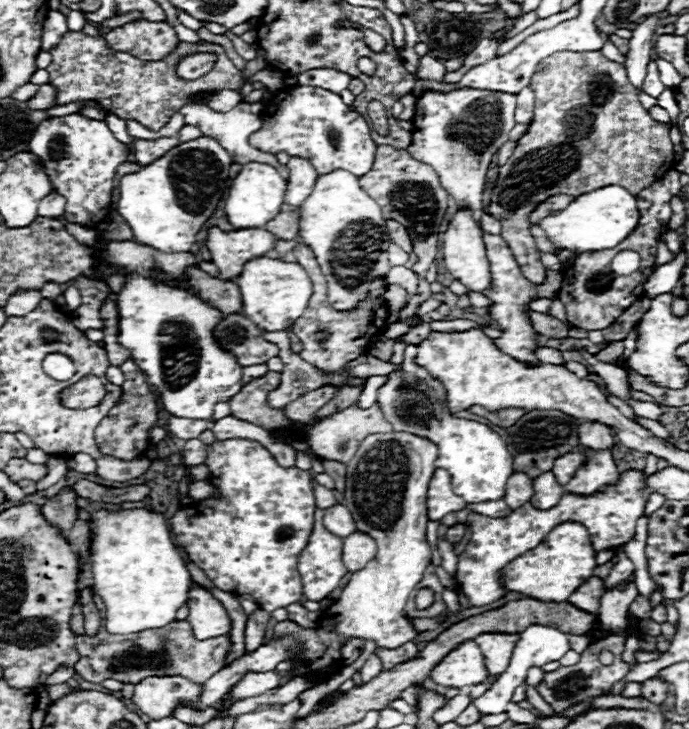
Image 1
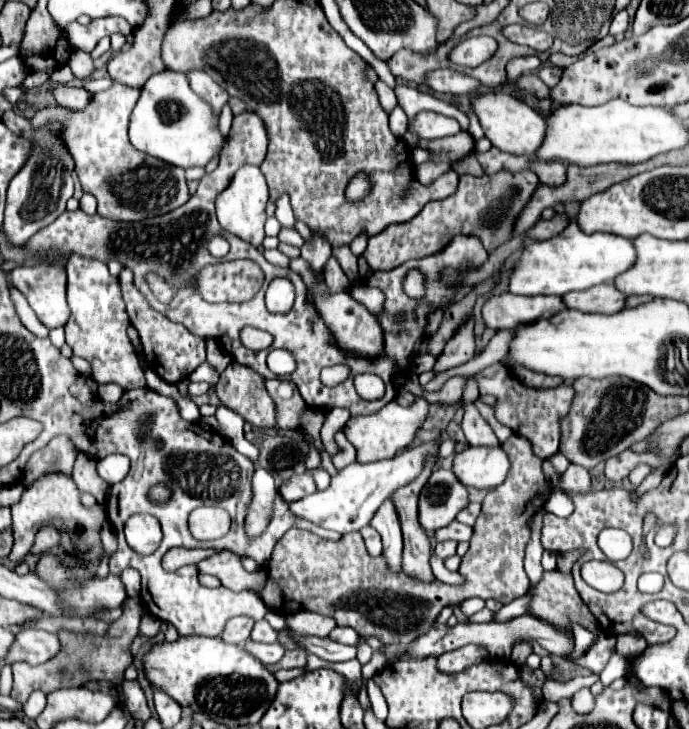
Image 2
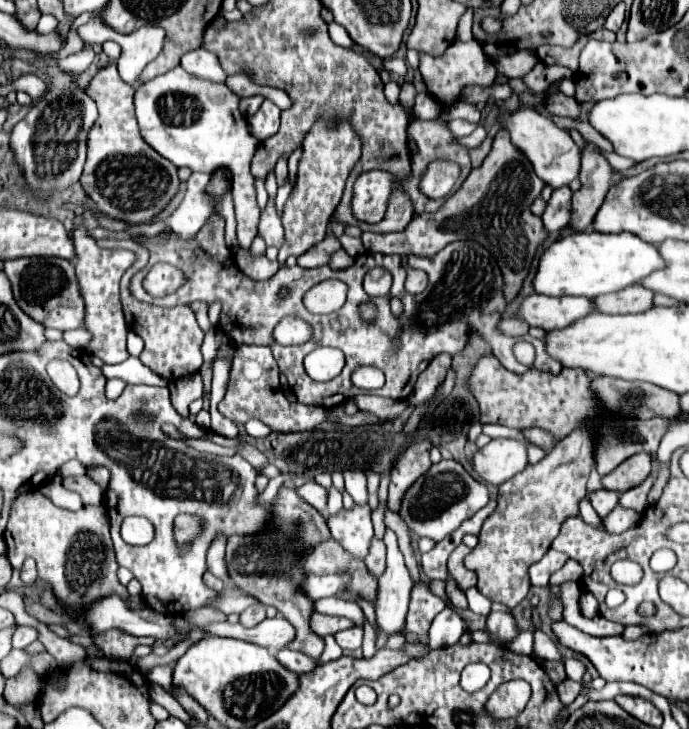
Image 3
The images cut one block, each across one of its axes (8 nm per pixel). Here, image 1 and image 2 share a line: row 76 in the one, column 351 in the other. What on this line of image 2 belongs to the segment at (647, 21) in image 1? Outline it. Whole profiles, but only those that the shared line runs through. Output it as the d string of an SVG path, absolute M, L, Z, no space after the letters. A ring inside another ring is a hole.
M340 626L330 632L330 638L336 640L336 642L342 642L342 644L356 644L358 642L356 630L352 630L352 628L340 628Z

